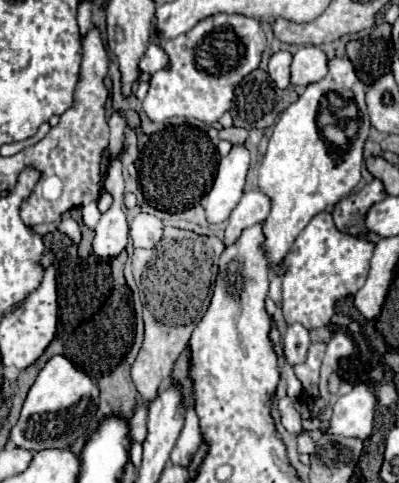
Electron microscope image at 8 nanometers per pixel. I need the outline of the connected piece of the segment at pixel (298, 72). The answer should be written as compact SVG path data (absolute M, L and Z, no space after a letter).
M302 46L290 64L290 82L292 86L308 86L310 82L326 76L328 58L316 46Z

